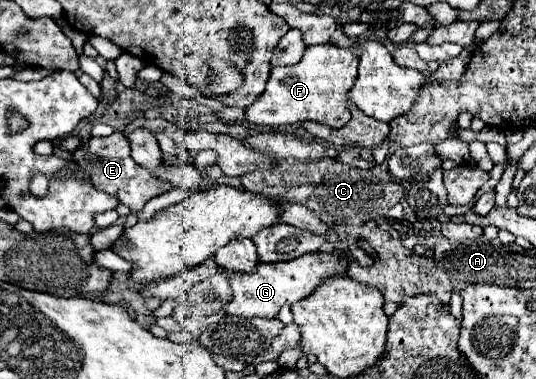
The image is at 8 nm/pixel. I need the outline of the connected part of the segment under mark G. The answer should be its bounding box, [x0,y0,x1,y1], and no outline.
[225,253,347,319]

